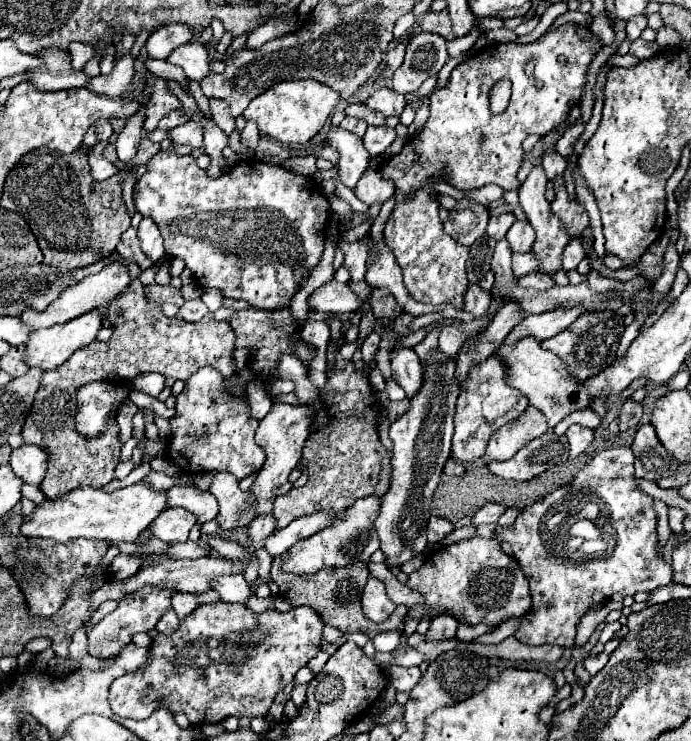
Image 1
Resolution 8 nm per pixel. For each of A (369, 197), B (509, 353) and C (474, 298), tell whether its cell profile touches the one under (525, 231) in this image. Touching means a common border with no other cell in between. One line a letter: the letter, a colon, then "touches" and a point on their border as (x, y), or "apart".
A: apart
B: apart
C: apart

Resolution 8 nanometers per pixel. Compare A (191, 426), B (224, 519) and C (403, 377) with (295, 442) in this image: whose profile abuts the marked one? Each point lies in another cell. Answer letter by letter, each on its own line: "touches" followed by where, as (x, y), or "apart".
A: touches (260, 447)
B: touches (255, 501)
C: apart

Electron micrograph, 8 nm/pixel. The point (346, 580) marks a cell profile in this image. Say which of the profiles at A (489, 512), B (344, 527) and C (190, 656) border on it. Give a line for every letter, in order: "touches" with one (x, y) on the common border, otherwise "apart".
A: apart
B: touches (316, 572)
C: touches (312, 609)

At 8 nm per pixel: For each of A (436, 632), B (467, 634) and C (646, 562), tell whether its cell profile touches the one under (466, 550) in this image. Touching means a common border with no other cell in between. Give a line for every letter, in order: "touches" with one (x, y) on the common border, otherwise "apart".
A: touches (445, 612)
B: touches (480, 623)
C: touches (522, 573)

